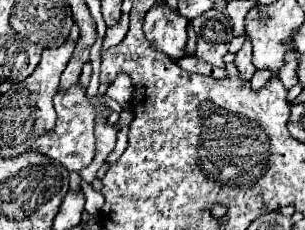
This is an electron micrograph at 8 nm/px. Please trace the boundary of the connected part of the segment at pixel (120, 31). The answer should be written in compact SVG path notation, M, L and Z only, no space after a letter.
M122 16L118 24L110 26L110 28L106 30L106 36L104 36L106 42L102 44L102 50L110 48L110 46L114 46L114 44L118 44L118 42L122 42L122 38L126 36L126 26L128 26L128 16Z

